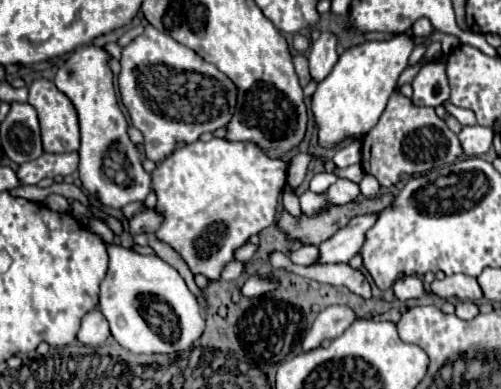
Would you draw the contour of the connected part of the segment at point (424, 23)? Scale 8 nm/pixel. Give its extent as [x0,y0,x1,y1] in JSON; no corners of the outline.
[412,17,433,37]

